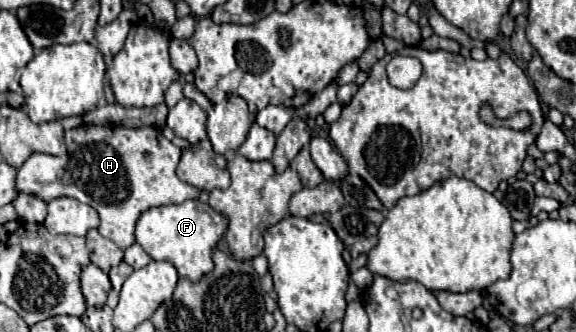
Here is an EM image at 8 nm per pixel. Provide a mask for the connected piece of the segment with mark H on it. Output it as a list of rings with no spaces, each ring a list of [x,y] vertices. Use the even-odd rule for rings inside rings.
[[[79,126],[69,130],[65,140],[67,158],[31,154],[27,162],[17,168],[17,192],[37,196],[45,202],[59,196],[71,196],[79,202],[91,204],[101,216],[97,230],[123,250],[135,242],[135,222],[141,212],[153,206],[181,204],[185,200],[199,198],[199,190],[181,182],[175,174],[181,148],[153,126]]]

